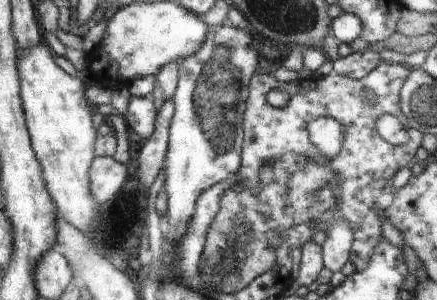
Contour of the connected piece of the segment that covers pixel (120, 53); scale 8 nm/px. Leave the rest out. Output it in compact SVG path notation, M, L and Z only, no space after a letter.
M178 1L132 2L128 6L120 7L107 17L110 22L99 45L102 49L101 57L94 69L101 65L109 65L108 70L129 82L146 76L156 77L168 64L186 60L188 56L194 56L203 48L211 30L202 17L191 9L184 8Z

